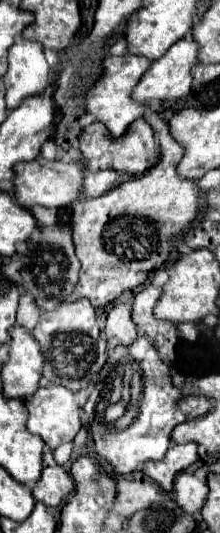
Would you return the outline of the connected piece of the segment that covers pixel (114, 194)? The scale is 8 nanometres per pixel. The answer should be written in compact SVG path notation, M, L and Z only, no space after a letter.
M156 111L144 113L144 119L152 121L152 127L158 131L158 139L160 139L160 147L162 147L158 165L154 165L144 175L134 177L134 179L110 189L102 197L88 199L88 201L74 205L72 227L74 227L76 257L80 261L80 279L70 295L70 301L86 297L94 307L106 307L114 299L118 299L120 293L142 285L148 279L148 273L160 269L168 261L170 253L174 251L174 239L178 235L182 235L184 231L192 229L198 213L202 211L202 203L200 203L202 191L198 187L198 181L184 179L176 171L176 165L184 157L184 147L170 137L166 123L156 115Z

